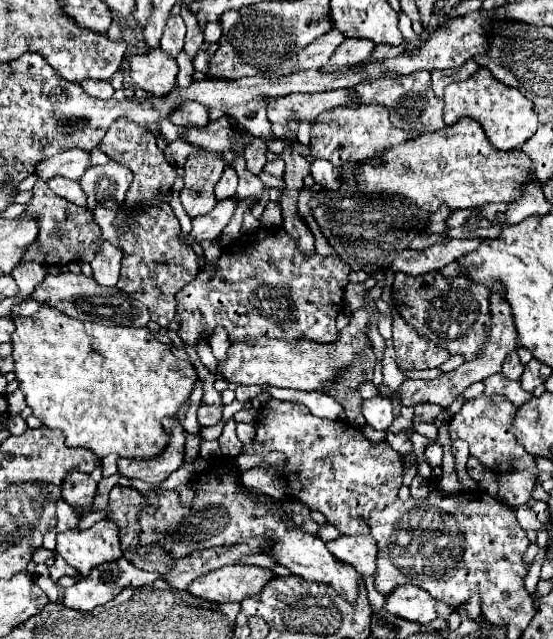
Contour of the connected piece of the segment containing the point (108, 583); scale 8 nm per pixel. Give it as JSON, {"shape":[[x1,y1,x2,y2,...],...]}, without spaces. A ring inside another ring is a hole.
{"shape":[[118,559,114,563,102,563,92,569,92,573,84,579,78,579,72,587,64,591,62,603,74,611,90,613,94,607,112,601,124,587,138,589,142,585,150,585,160,575,140,571,130,565,126,559]]}

